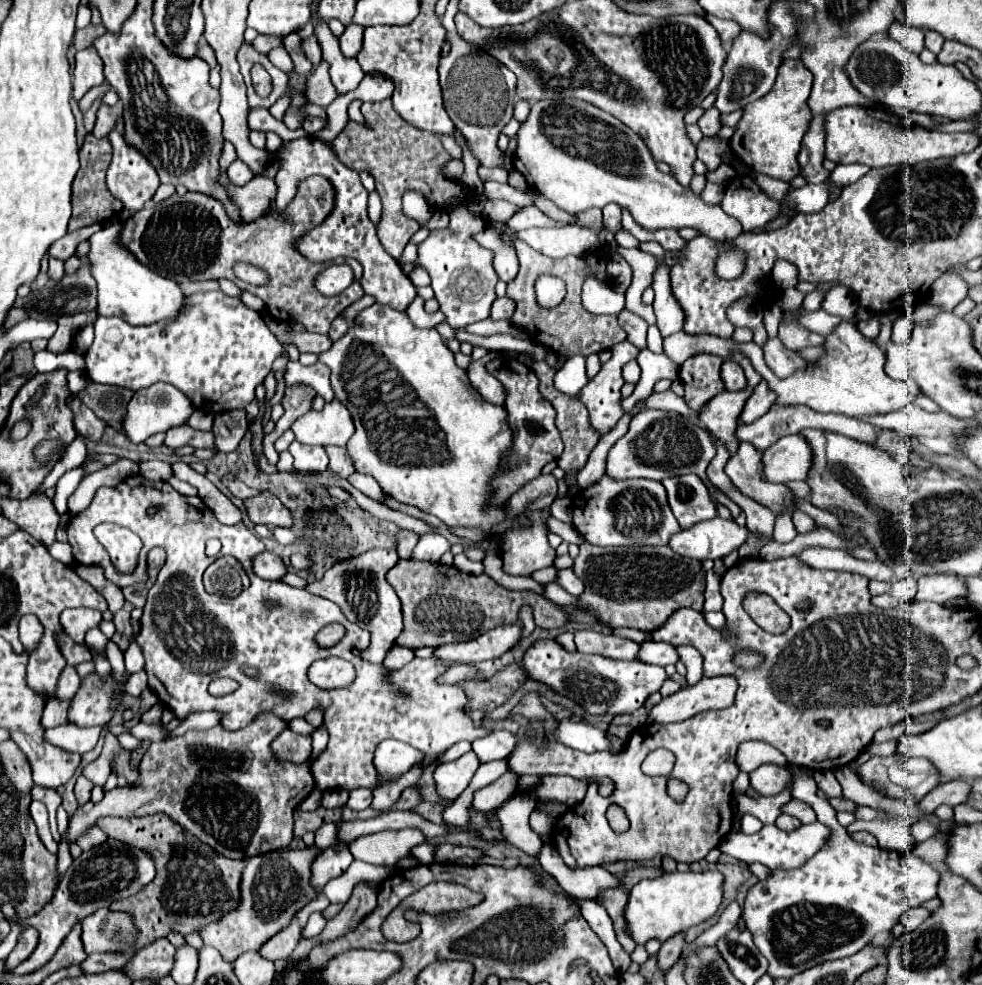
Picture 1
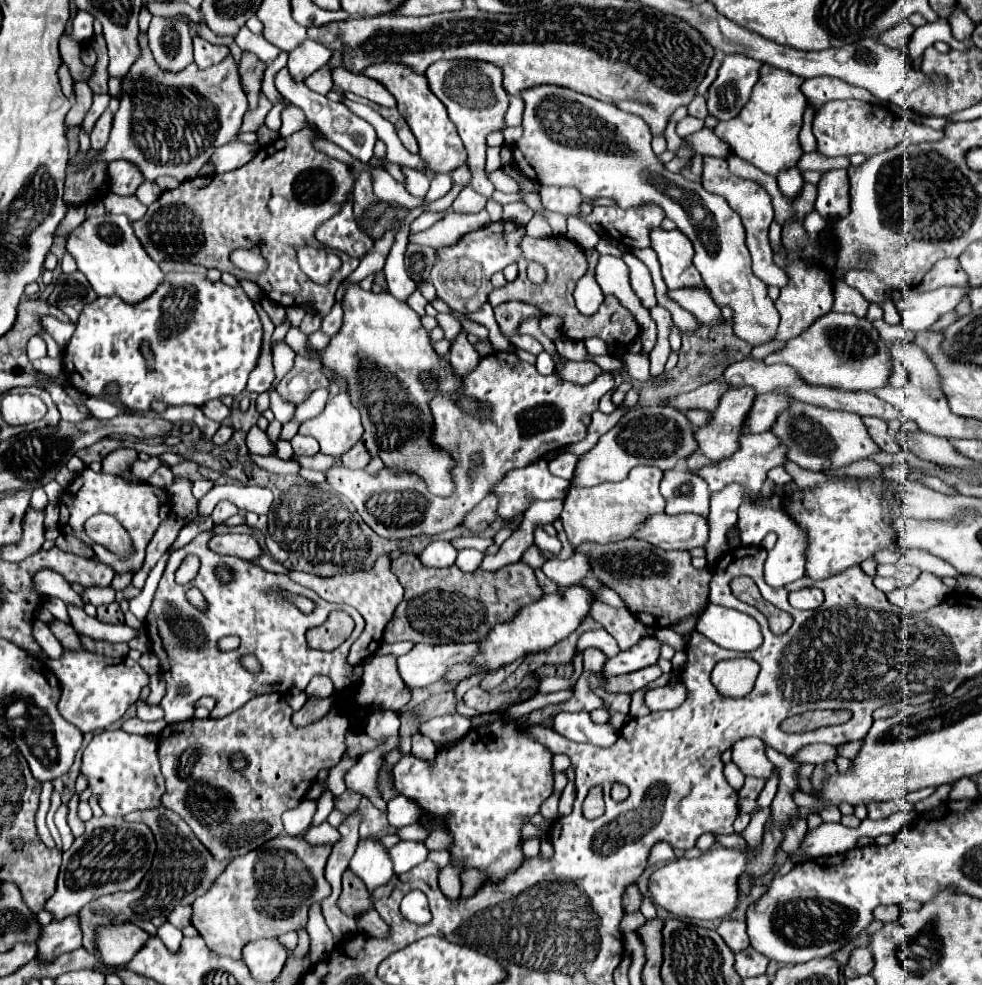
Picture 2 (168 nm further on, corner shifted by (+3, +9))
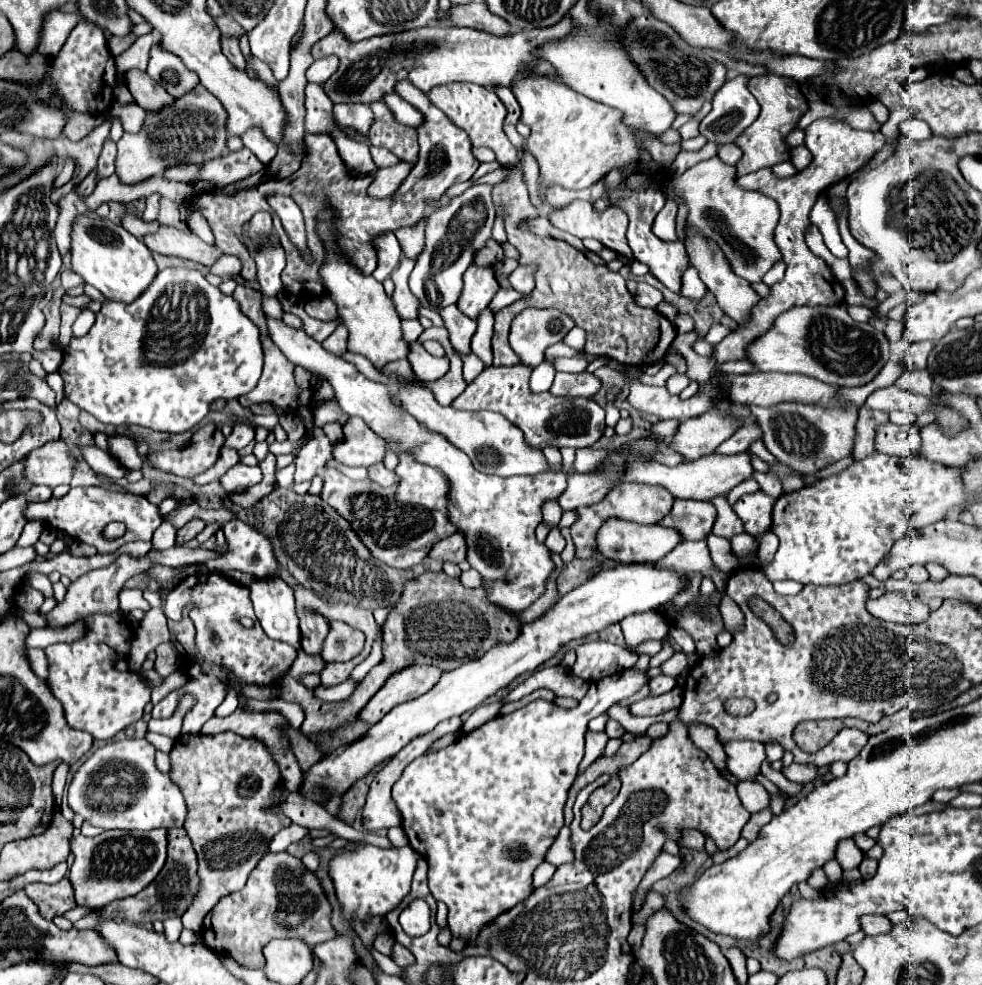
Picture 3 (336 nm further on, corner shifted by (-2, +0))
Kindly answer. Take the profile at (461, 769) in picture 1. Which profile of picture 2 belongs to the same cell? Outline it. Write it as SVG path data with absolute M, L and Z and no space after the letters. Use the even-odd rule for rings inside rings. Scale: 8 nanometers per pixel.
M395 796L389 804L387 804L387 820L389 820L389 826L391 828L403 828L407 824L413 824L417 822L421 816L421 808L405 798L405 796Z

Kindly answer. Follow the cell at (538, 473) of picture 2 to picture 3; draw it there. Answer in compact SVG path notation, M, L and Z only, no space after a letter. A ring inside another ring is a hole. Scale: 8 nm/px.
M270 317L268 329L272 341L288 357L288 361L304 367L312 375L322 377L332 385L334 399L344 413L362 417L372 431L390 443L392 451L398 453L410 449L420 463L440 469L446 479L450 479L448 517L458 525L458 531L468 537L468 561L484 577L484 585L488 583L488 599L512 613L528 609L544 593L544 581L554 571L550 551L546 545L536 541L534 529L528 529L528 525L538 525L542 519L542 505L546 501L556 501L564 493L566 475L550 471L530 477L516 475L510 479L484 475L472 467L464 451L456 449L442 435L428 431L428 427L408 415L408 411L392 403L390 389L386 385L366 379L352 363L326 351L302 329L292 329Z

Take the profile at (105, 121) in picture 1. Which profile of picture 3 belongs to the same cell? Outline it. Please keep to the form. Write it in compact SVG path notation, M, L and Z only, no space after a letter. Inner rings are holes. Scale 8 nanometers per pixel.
M106 141L98 159L98 177L108 177L115 172L116 143Z

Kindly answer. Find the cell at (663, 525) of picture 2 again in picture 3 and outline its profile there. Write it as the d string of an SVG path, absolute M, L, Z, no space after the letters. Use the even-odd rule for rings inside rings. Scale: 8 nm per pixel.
M608 519L604 527L598 531L598 551L604 559L616 559L622 563L634 561L660 561L666 553L670 553L676 545L682 543L682 535L676 529L662 527L662 525L640 525L632 521Z

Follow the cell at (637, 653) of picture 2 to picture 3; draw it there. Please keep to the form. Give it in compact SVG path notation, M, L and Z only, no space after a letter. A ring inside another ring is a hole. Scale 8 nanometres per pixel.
M630 667L624 669L620 673L612 673L606 675L604 679L590 683L590 689L586 693L586 697L572 709L564 709L554 705L552 701L544 701L544 699L536 699L532 703L528 703L526 707L510 713L510 715L498 715L492 721L484 723L482 727L466 733L462 739L450 743L446 749L434 751L434 753L424 753L422 757L414 759L402 773L402 777L394 783L392 787L392 799L398 805L398 811L402 815L402 829L410 839L410 845L416 847L416 851L428 861L428 887L430 893L438 899L444 901L448 905L448 925L452 929L454 937L464 937L468 943L472 943L480 931L480 927L484 927L484 923L490 923L492 919L496 919L500 913L508 911L510 907L514 907L516 903L524 901L530 893L532 893L532 871L544 861L544 855L548 851L548 847L554 843L554 839L558 837L560 827L564 825L564 817L562 817L562 809L566 805L568 799L568 789L572 787L574 779L576 779L576 771L578 771L578 763L584 757L584 735L586 735L586 725L592 717L598 717L602 713L606 713L606 709L610 709L614 703L634 695L636 691L640 691L642 685L648 683L648 671Z

